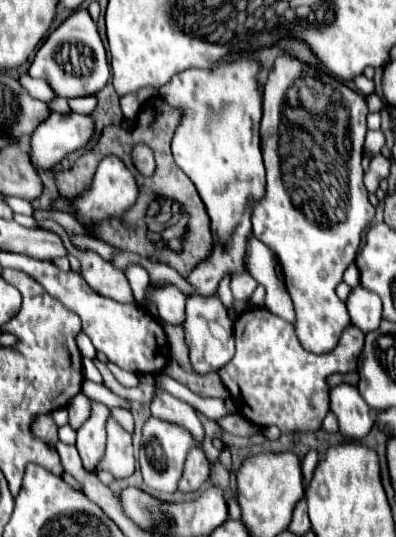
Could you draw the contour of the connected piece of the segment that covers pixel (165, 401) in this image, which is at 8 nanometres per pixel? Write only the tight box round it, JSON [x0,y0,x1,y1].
[152,391,204,445]

